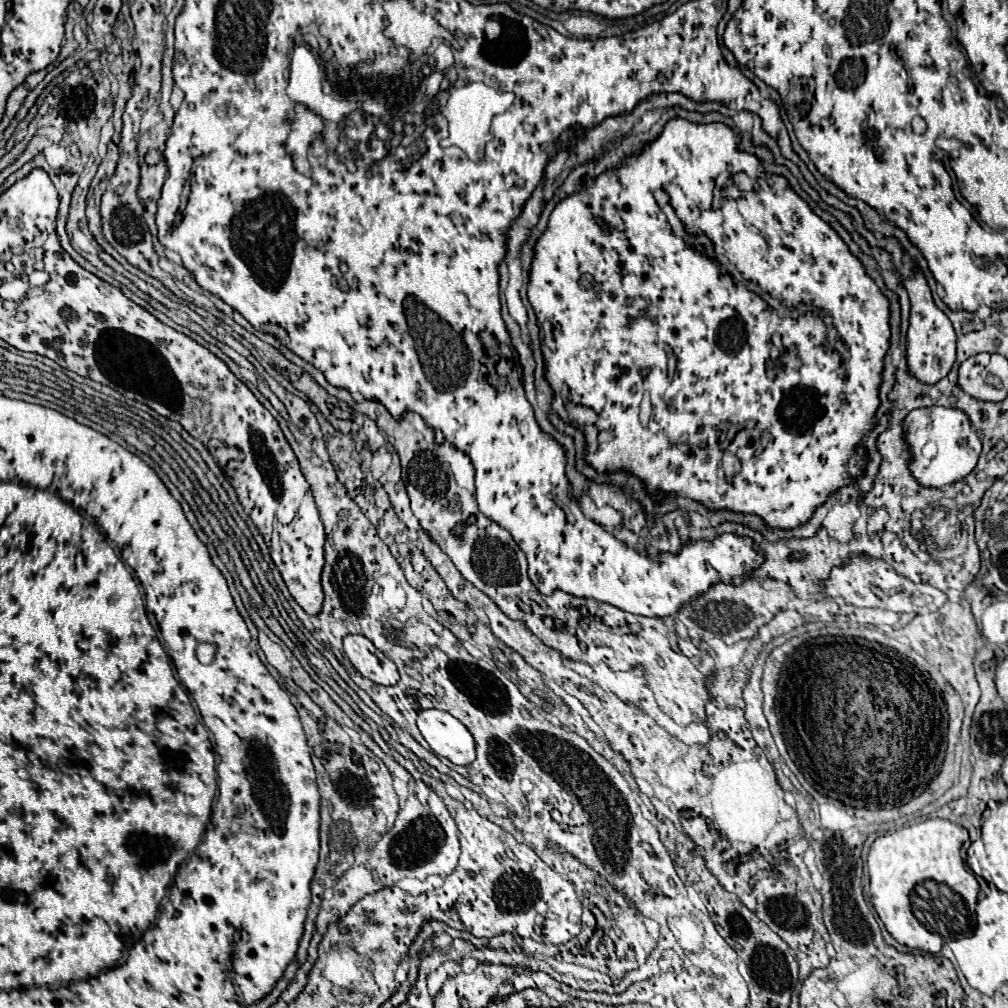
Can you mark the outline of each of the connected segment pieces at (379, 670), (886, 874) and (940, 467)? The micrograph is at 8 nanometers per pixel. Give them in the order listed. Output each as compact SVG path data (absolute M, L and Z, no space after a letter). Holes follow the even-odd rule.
M345 636L343 653L361 676L373 680L375 684L395 686L399 682L399 672L393 660L379 652L365 636Z
M931 818L879 836L873 842L867 858L871 878L869 900L887 932L899 944L927 954L939 954L943 944L975 932L979 882L961 858L965 840L969 840L969 834L963 826L943 818Z
M935 404L925 408L915 408L905 416L901 426L903 426L903 440L911 452L907 466L917 484L927 488L943 488L957 480L963 480L975 468L977 456L981 454L981 440L975 428L971 426L967 414L961 412L959 408L945 408ZM929 440L939 444L939 454L931 460L927 460L921 452Z

